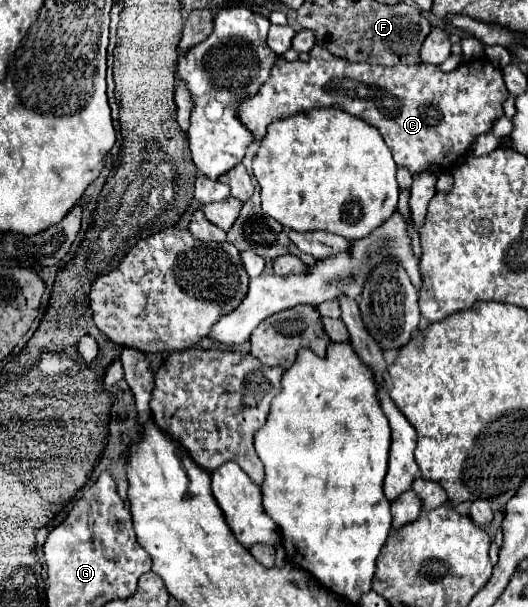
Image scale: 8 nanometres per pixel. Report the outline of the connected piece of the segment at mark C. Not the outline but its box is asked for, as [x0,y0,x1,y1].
[238,46,508,174]

